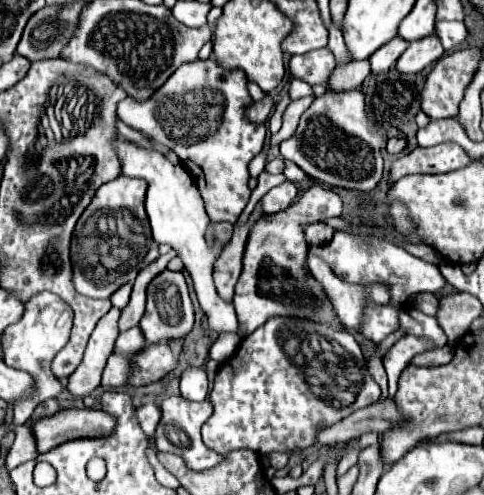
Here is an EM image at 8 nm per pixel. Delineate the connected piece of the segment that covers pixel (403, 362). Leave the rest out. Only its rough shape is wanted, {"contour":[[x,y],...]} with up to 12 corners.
{"contour":[[405,337],[383,358],[389,376],[389,398],[397,378],[416,354],[430,351],[427,338]]}

